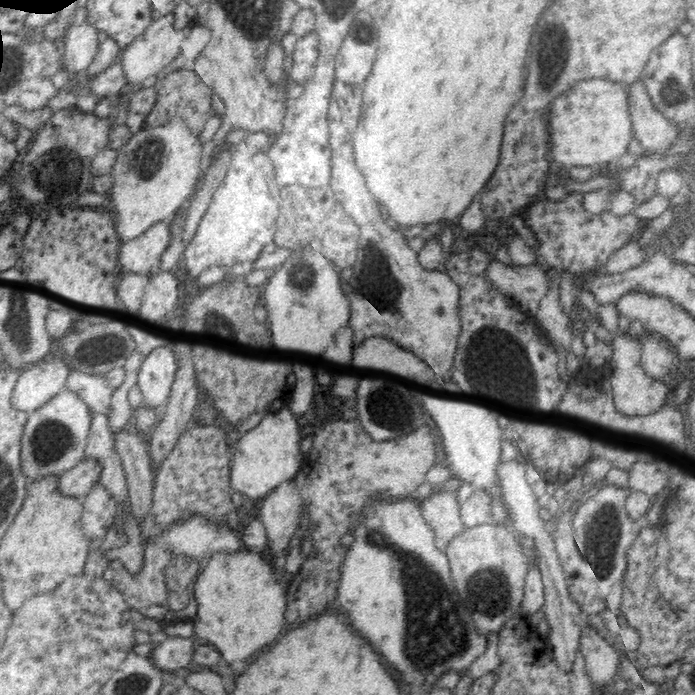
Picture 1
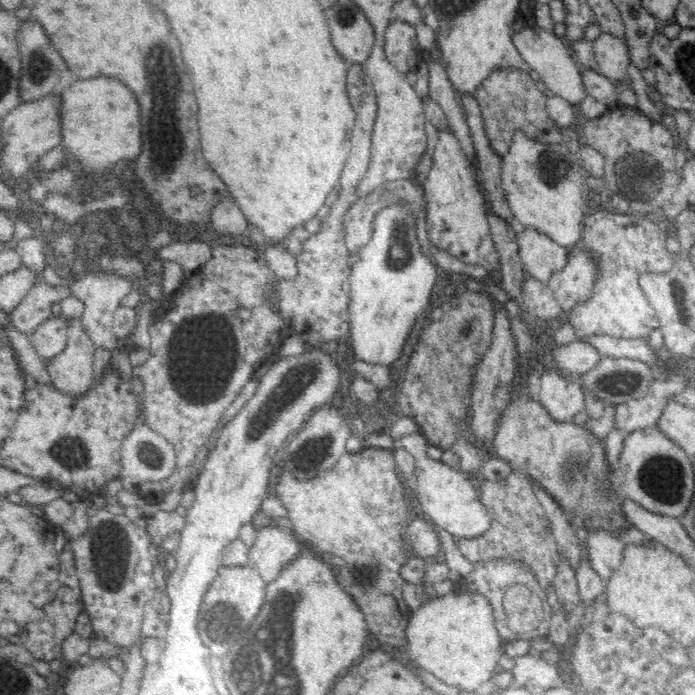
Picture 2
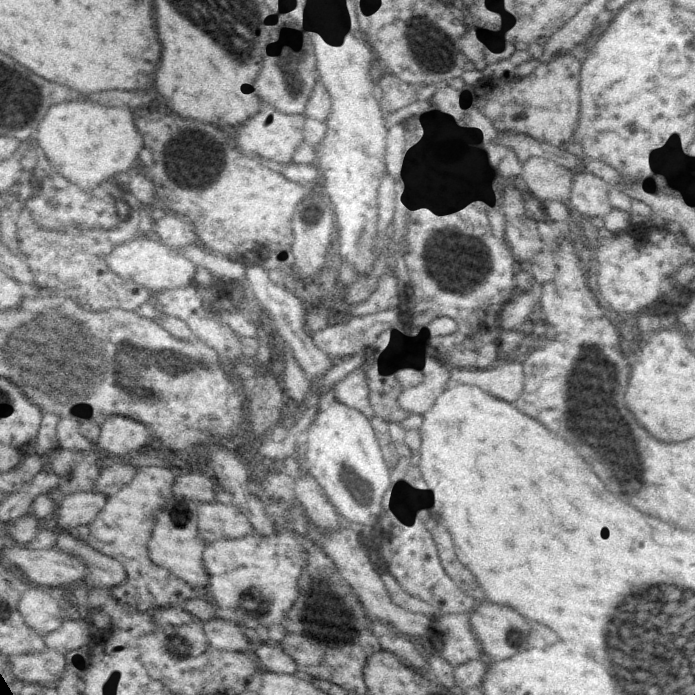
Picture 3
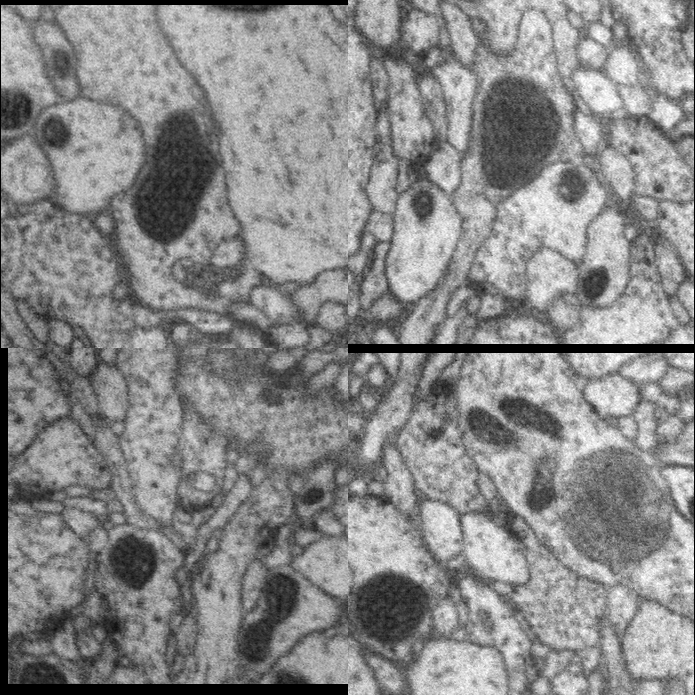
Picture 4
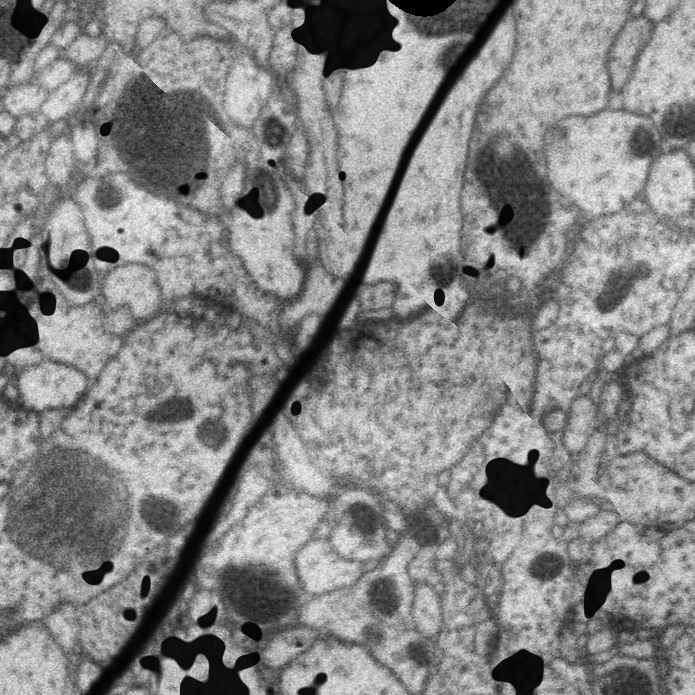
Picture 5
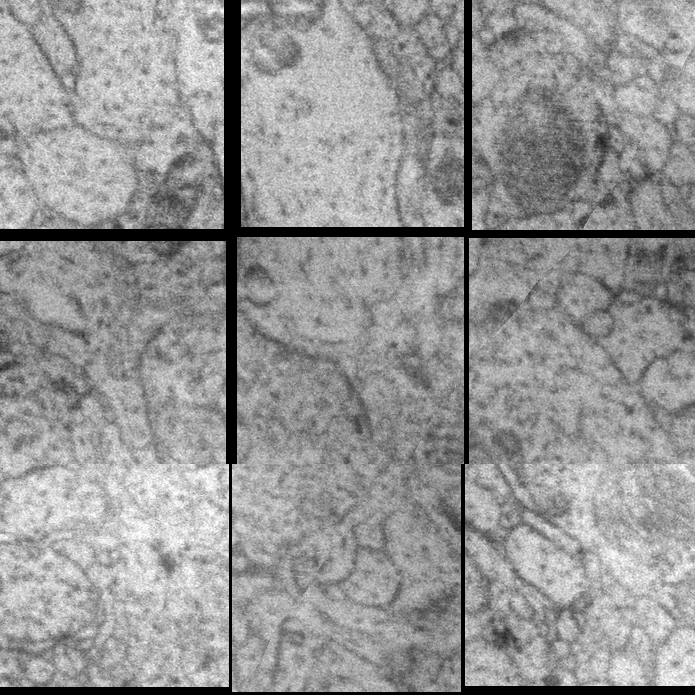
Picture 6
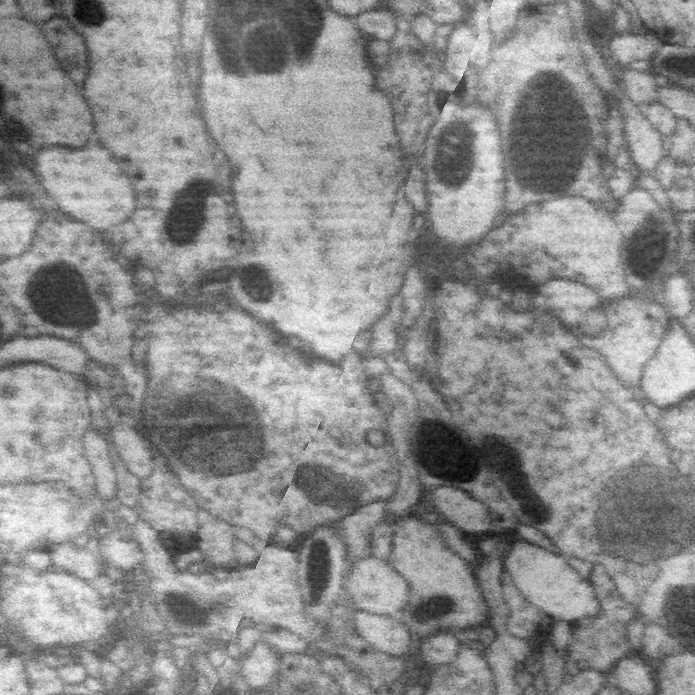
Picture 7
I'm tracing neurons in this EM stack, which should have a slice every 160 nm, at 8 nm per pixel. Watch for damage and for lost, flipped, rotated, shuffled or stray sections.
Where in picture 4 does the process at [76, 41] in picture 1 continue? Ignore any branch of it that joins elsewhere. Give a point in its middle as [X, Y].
[622, 65]

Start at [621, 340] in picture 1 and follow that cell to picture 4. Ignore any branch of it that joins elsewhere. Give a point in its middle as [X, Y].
[110, 389]

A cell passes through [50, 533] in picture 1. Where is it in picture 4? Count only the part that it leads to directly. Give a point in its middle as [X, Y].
[659, 645]

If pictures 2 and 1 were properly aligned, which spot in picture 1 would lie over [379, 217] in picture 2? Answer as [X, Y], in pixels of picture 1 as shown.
[317, 237]

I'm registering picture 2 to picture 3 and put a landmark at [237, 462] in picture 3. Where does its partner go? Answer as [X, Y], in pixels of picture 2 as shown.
[502, 308]

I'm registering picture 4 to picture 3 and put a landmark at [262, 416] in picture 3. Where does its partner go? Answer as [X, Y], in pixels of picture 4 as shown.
[455, 330]

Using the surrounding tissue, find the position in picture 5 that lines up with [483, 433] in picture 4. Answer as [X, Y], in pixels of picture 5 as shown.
[216, 427]

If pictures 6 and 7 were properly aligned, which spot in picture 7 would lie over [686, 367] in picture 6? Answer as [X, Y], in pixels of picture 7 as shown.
[678, 362]

